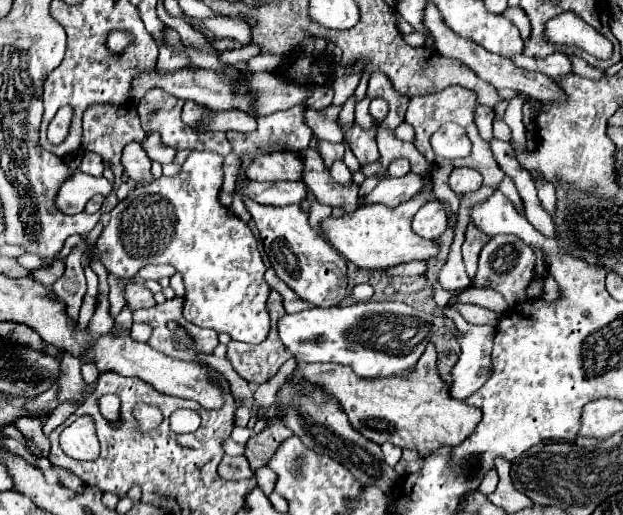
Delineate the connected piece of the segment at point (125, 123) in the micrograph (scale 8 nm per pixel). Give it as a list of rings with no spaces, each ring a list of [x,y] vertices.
[[[110,104],[90,106],[84,114],[82,130],[82,146],[118,166],[122,166],[122,148],[132,140],[140,142],[144,138],[138,114],[132,108]]]

